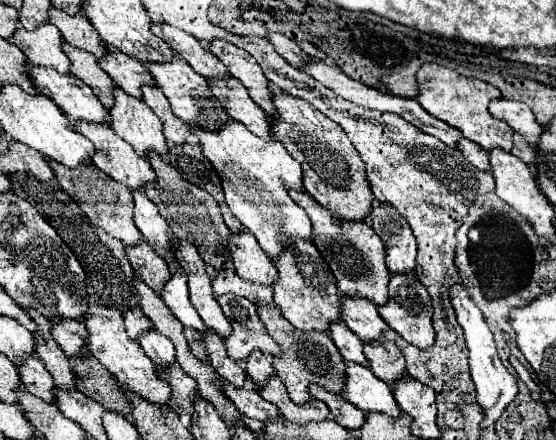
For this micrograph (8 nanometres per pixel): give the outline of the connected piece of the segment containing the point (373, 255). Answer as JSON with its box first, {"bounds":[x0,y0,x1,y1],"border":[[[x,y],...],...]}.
{"bounds":[291,191,391,305],"border":[[[291,191],[291,197],[309,215],[309,219],[313,223],[313,231],[315,231],[313,243],[317,245],[317,249],[321,251],[321,255],[329,263],[329,267],[337,279],[339,291],[347,297],[369,299],[375,305],[387,303],[387,299],[389,299],[387,285],[389,285],[391,273],[385,265],[385,247],[383,247],[381,239],[375,235],[375,231],[367,223],[347,223],[347,221],[337,219],[331,211],[323,209],[307,193]]]}

